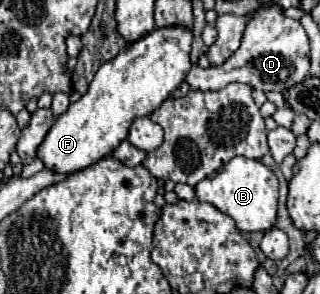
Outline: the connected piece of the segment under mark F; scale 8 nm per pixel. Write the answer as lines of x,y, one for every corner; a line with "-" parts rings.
183,25
153,29
129,43
111,61
99,67
89,91
77,103
71,103
67,113
55,119
37,157
45,161
45,167
75,173
113,153
127,137
133,119
151,115
185,81
185,75
191,69
191,43
193,31

